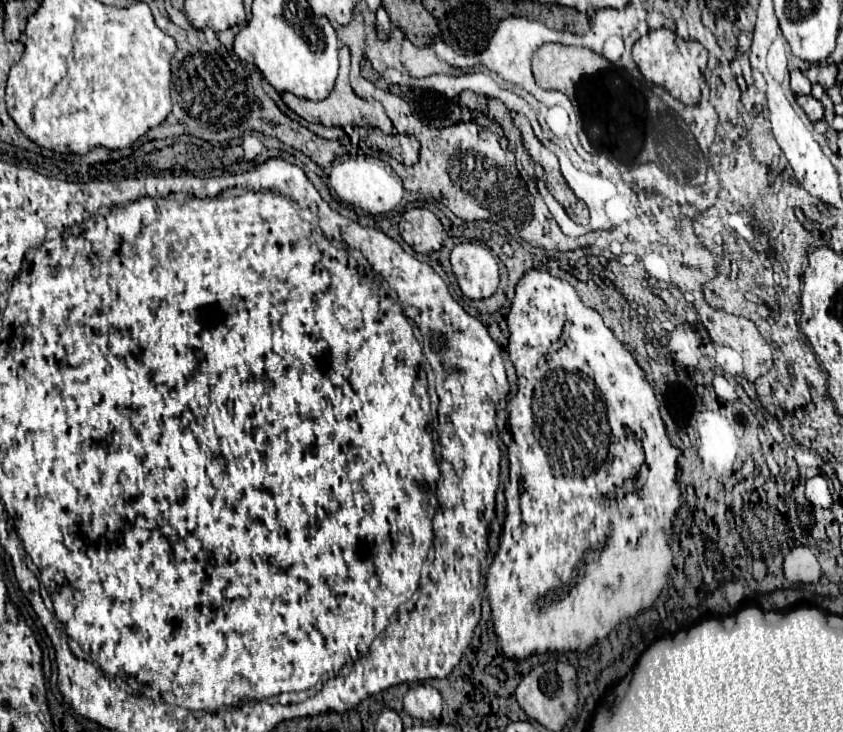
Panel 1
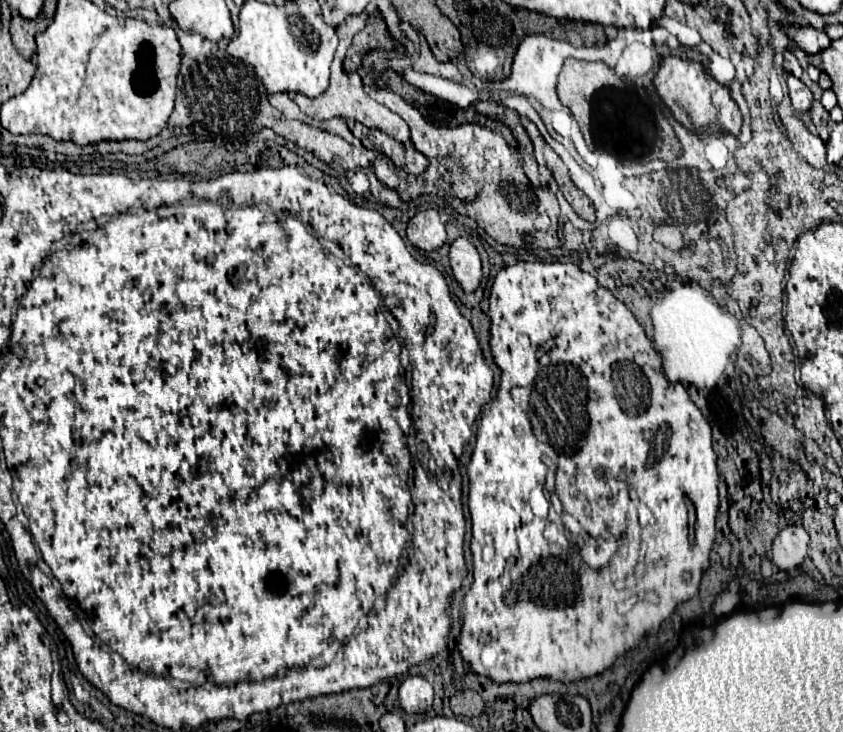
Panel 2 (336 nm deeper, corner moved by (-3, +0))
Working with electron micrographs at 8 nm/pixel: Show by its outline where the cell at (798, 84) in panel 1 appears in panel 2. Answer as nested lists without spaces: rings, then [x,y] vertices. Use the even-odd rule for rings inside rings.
[[[786,50],[786,54],[784,54],[784,70],[786,70],[788,74],[796,76],[796,78],[802,76],[802,66],[800,66],[800,62],[796,60],[796,56],[794,56],[790,50]]]

